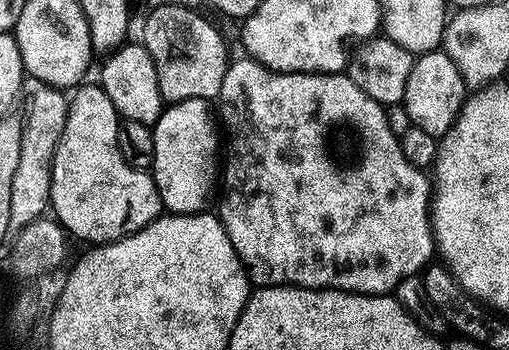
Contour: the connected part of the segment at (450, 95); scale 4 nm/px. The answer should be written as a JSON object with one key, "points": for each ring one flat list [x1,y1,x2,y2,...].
{"points":[[436,50,415,56,415,65,409,72,409,82,405,84,402,106,414,127,425,130,425,134,442,138,455,125,468,95,468,86,463,81,461,70,457,70,453,58,449,58,445,50]]}

